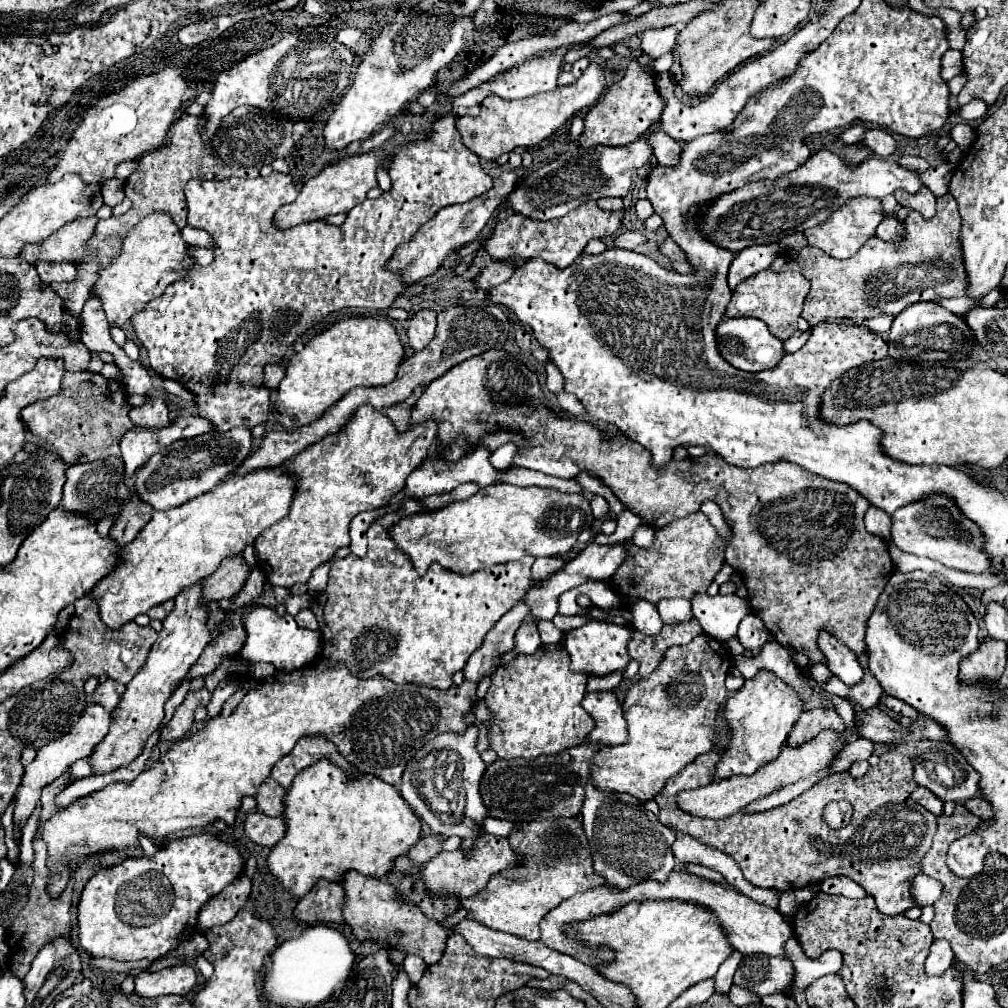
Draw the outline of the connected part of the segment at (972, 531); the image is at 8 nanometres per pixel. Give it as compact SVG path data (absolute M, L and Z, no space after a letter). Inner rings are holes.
M929 497L927 501L897 509L891 515L891 537L895 547L899 547L901 551L935 559L945 567L953 567L967 573L985 573L993 569L989 557L979 547L983 543L979 541L979 527L965 519L955 507L955 503L947 497Z

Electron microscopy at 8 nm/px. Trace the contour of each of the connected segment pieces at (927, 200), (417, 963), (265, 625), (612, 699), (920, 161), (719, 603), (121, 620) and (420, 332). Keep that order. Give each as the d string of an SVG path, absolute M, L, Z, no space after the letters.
M922 187L915 195L895 193L895 199L903 207L919 211L925 219L931 219L935 215L935 195L931 191L927 191L927 187Z
M408 954L403 962L403 967L411 983L413 984L420 981L427 965L424 964L423 959L416 958L413 954Z
M253 607L243 613L243 627L247 631L247 641L241 649L241 657L255 663L271 663L277 671L295 671L309 665L321 651L321 635L317 631L301 629L291 615L277 615L267 607Z
M613 691L587 693L581 707L595 721L595 729L589 733L587 743L623 745L627 741L627 721Z
M905 155L899 159L899 165L903 165L905 169L915 169L918 173L922 173L929 167L929 163L925 159L914 156L914 155Z
M699 593L691 599L691 603L693 615L699 621L701 629L717 641L729 641L735 637L739 621L751 613L747 601L739 595L709 597L707 593Z
M267 467L251 471L247 475L233 475L219 483L217 489L203 493L175 509L155 511L141 533L123 549L121 563L93 589L103 623L111 629L121 629L127 621L133 621L135 615L147 613L151 607L175 599L185 587L191 587L203 577L215 573L225 557L241 555L243 549L255 541L257 535L261 535L265 529L269 529L273 523L289 513L295 487L297 483L293 475L287 473L283 467Z
M419 311L411 319L411 327L407 331L409 335L409 345L413 351L421 351L427 347L427 343L435 335L435 311Z

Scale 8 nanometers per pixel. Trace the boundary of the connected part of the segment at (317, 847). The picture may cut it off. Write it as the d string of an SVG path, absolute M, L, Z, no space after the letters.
M327 759L317 761L309 769L301 771L299 777L295 777L291 789L287 789L283 797L283 805L287 831L285 837L275 847L271 847L267 867L281 889L287 891L293 901L299 901L319 879L341 883L343 873L351 869L369 877L385 877L395 865L395 859L399 855L405 855L409 847L415 845L421 837L421 821L393 785L373 775L359 775L355 779L349 779Z

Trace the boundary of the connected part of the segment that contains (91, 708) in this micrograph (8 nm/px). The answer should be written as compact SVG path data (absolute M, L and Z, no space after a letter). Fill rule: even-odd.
M87 705L87 709L83 709L83 717L79 717L79 721L75 723L75 729L71 729L71 733L51 741L51 745L45 745L43 749L39 749L37 753L37 759L25 767L25 775L23 775L23 781L19 785L19 793L17 793L17 803L15 803L15 813L13 813L13 819L23 823L29 819L29 815L33 813L35 809L35 803L39 801L41 797L41 789L51 783L53 779L61 777L75 761L91 755L93 747L107 735L109 731L109 725L111 725L111 715L101 707L101 705Z

